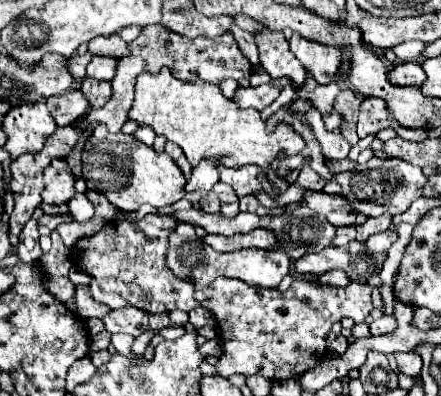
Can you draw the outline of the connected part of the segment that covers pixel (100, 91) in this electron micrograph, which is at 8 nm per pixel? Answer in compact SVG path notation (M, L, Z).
M86 77L82 81L82 93L88 97L92 109L98 109L112 97L112 83Z

